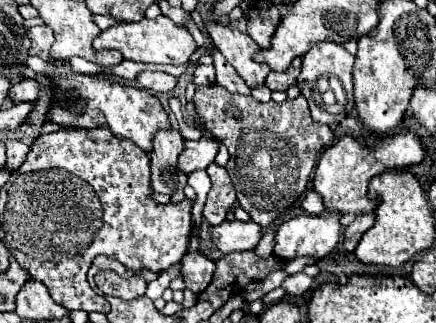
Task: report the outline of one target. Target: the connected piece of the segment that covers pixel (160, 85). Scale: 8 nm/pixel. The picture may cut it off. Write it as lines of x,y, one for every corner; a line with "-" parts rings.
140,72
136,84
150,92
172,92
176,88
176,78
166,72

